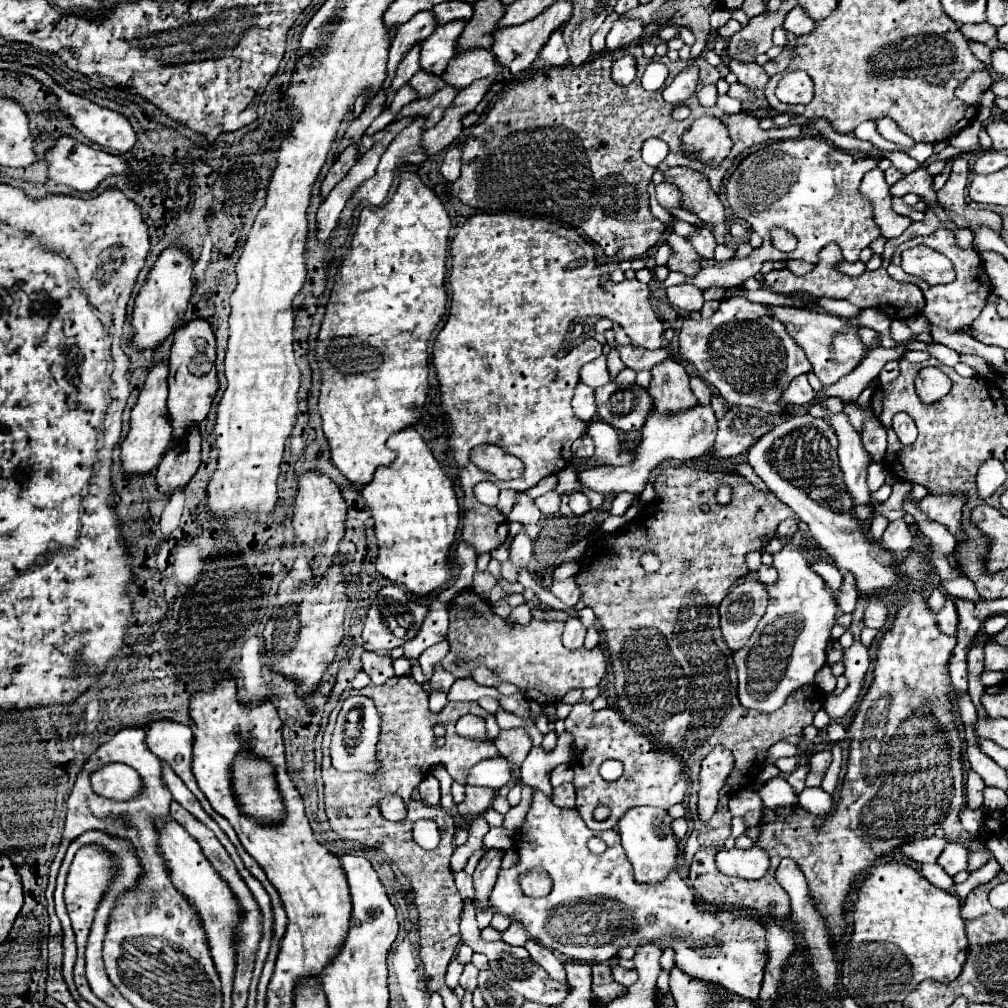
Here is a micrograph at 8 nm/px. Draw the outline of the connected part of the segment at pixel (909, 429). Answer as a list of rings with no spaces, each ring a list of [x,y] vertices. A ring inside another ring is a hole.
[[[897,413],[893,417],[893,429],[903,445],[911,445],[917,439],[917,427],[905,413]]]

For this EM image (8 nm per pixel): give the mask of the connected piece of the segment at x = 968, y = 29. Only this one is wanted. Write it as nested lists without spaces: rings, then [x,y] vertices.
[[[979,23],[979,25],[961,25],[961,33],[967,39],[985,43],[985,41],[989,41],[997,33],[997,29],[993,25],[989,25],[989,23]]]

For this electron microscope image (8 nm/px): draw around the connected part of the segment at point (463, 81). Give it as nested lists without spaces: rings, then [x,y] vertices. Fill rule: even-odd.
[[[471,49],[471,53],[455,55],[441,77],[447,85],[461,91],[469,87],[473,81],[485,79],[489,75],[497,75],[495,57],[491,57],[491,51]]]

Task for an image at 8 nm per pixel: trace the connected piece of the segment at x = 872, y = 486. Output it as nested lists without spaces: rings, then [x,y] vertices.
[[[871,463],[868,467],[867,485],[871,493],[877,491],[887,477],[887,469],[879,463]]]

